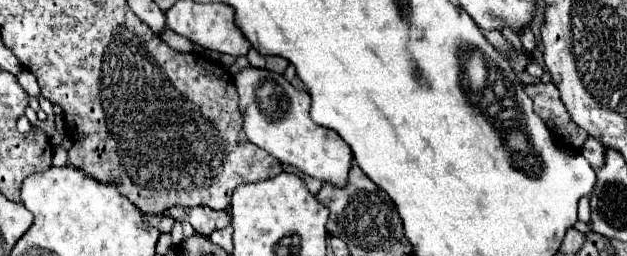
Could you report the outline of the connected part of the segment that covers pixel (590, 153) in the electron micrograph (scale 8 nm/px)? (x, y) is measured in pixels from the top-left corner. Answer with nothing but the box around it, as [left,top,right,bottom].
[582,139,604,169]

